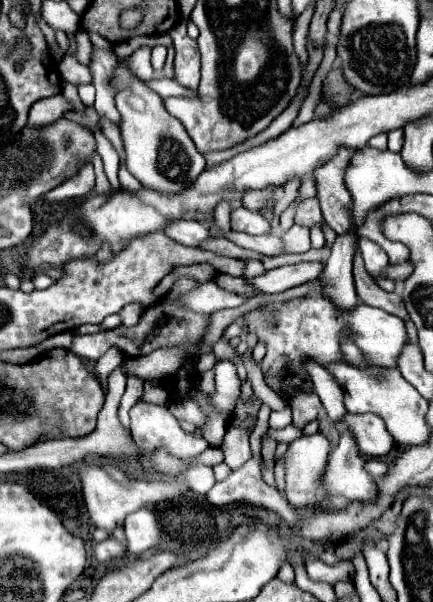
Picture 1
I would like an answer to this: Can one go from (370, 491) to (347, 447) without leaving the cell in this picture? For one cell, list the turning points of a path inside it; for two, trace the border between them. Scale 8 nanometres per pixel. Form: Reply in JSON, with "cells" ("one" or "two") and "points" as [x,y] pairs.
{"cells":"one","points":[[339,467]]}

